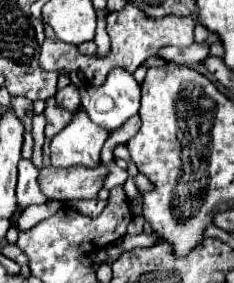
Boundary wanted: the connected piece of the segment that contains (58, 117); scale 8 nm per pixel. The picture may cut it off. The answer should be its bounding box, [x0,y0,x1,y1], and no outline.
[45,99,73,139]

